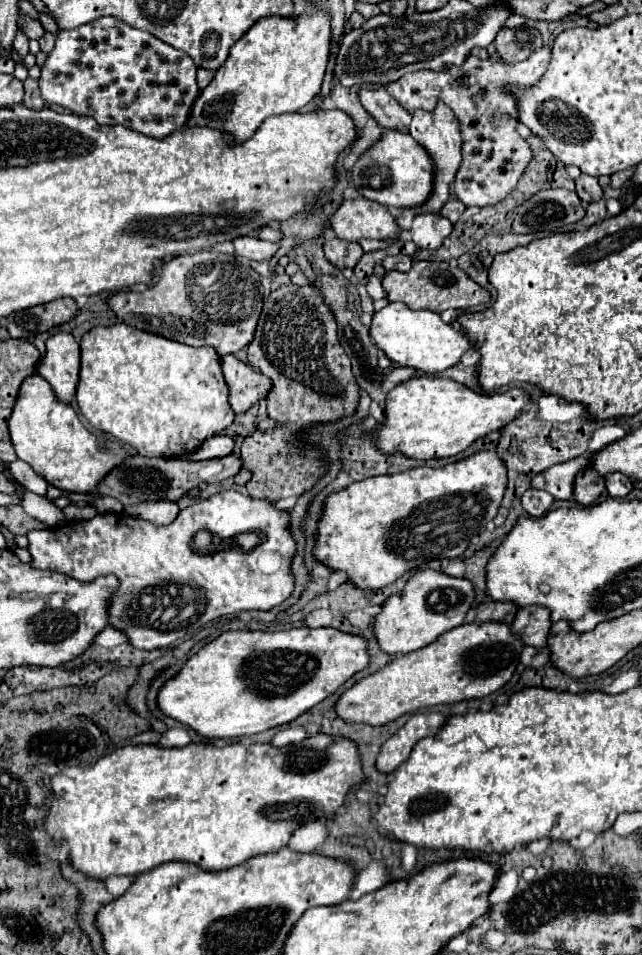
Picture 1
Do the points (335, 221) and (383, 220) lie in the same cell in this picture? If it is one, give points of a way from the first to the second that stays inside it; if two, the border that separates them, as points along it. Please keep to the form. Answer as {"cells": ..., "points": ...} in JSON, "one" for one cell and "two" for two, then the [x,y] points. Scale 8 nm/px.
{"cells":"one","points":[[347,213],[364,221]]}

